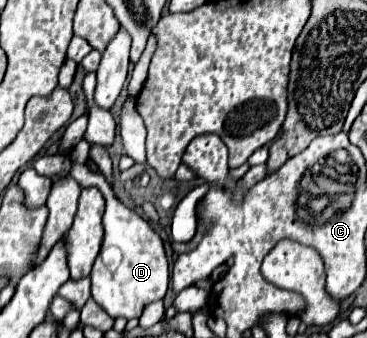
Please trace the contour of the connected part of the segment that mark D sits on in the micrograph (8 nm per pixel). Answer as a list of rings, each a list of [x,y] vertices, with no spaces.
[[[73,163],[71,177],[79,179],[79,183],[83,187],[95,185],[97,189],[101,189],[101,193],[103,193],[103,197],[107,201],[107,209],[105,209],[105,215],[103,215],[103,225],[105,225],[103,247],[115,245],[123,253],[123,259],[121,259],[121,263],[119,263],[119,267],[115,271],[111,271],[101,261],[101,257],[97,257],[97,261],[93,265],[93,271],[89,275],[89,279],[91,279],[91,297],[113,319],[117,319],[117,317],[125,317],[125,319],[139,317],[143,313],[143,309],[151,301],[163,299],[165,293],[167,293],[169,261],[167,261],[167,255],[165,255],[165,249],[163,249],[163,241],[149,227],[149,223],[143,217],[139,217],[133,209],[127,209],[121,201],[115,199],[113,189],[109,187],[109,183],[105,181],[105,177],[101,173],[91,173],[83,163]]]

